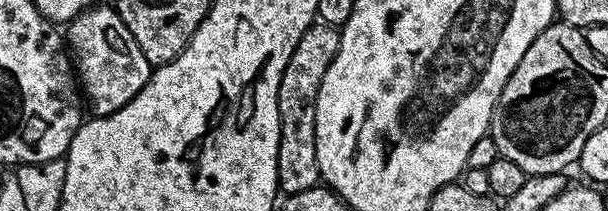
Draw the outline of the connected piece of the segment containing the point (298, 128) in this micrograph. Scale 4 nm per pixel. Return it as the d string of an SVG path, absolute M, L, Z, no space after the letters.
M316 21L306 29L306 33L302 33L302 41L294 45L294 53L290 53L290 61L286 61L286 69L278 85L278 185L284 195L302 193L321 182L314 137L316 98L322 77L326 77L326 69L330 69L330 61L334 61L339 48L339 30Z

